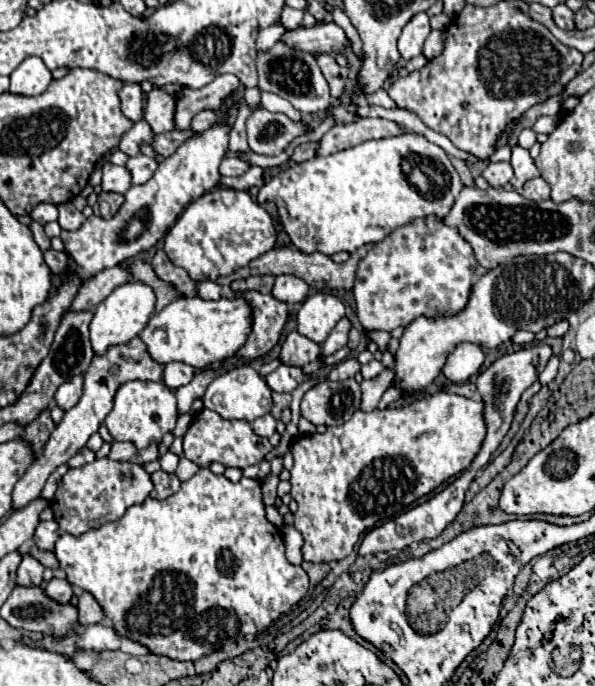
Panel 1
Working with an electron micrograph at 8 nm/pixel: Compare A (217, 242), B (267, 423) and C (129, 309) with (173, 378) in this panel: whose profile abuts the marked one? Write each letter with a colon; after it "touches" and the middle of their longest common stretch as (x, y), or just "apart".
A: apart
B: apart
C: apart

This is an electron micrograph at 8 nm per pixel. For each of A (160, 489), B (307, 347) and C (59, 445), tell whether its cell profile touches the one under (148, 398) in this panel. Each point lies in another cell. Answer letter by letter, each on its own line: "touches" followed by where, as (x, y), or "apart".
A: apart
B: apart
C: touches (120, 386)

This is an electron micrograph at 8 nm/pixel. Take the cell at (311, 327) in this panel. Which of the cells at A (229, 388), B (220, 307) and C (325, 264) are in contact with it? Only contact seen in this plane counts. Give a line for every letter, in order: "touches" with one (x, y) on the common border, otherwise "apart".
A: apart
B: apart
C: touches (326, 290)

